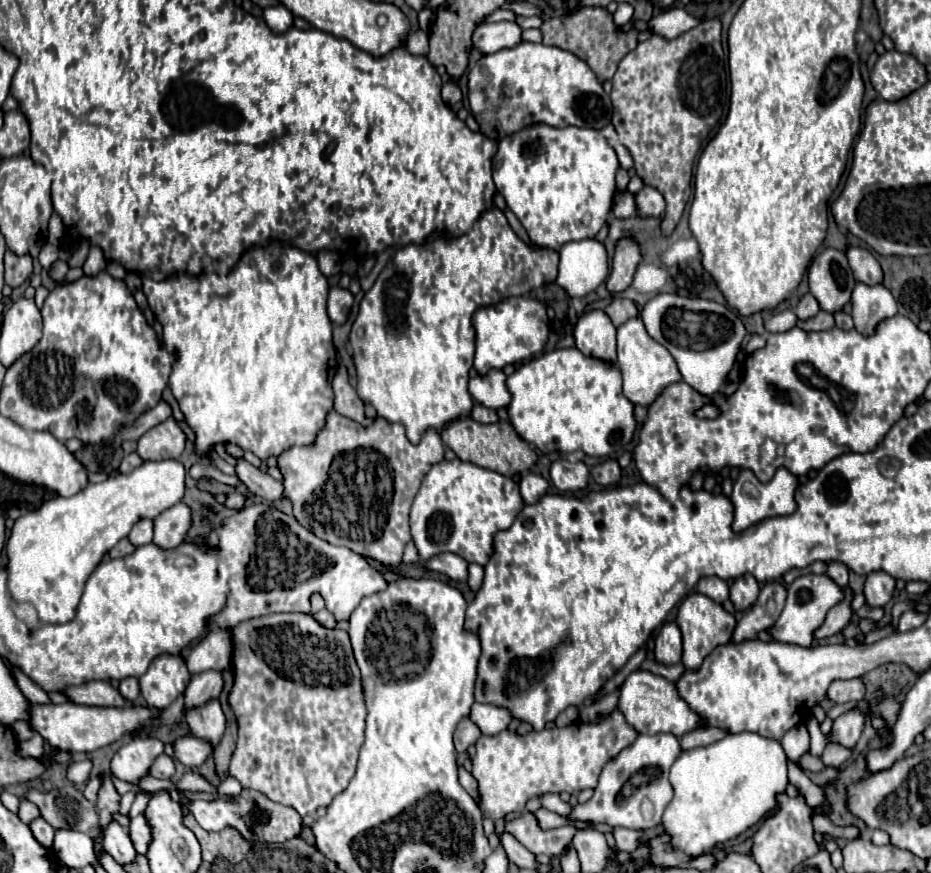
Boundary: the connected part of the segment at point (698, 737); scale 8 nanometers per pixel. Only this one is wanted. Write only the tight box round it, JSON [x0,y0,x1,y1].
[679,730,729,750]

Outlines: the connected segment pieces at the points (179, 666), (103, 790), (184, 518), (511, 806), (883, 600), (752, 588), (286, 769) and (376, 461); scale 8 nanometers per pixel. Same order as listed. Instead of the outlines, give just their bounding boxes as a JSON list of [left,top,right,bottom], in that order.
[[139,656,191,708],[97,774,121,826],[153,502,193,550],[471,708,637,822],[865,572,895,606],[731,574,759,610],[227,614,367,816],[277,410,445,566]]

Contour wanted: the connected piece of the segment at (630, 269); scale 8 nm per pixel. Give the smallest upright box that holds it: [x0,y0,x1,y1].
[607,236,643,292]

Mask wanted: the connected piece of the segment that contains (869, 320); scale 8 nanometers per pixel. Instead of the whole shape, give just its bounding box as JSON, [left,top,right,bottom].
[851,282,897,334]

